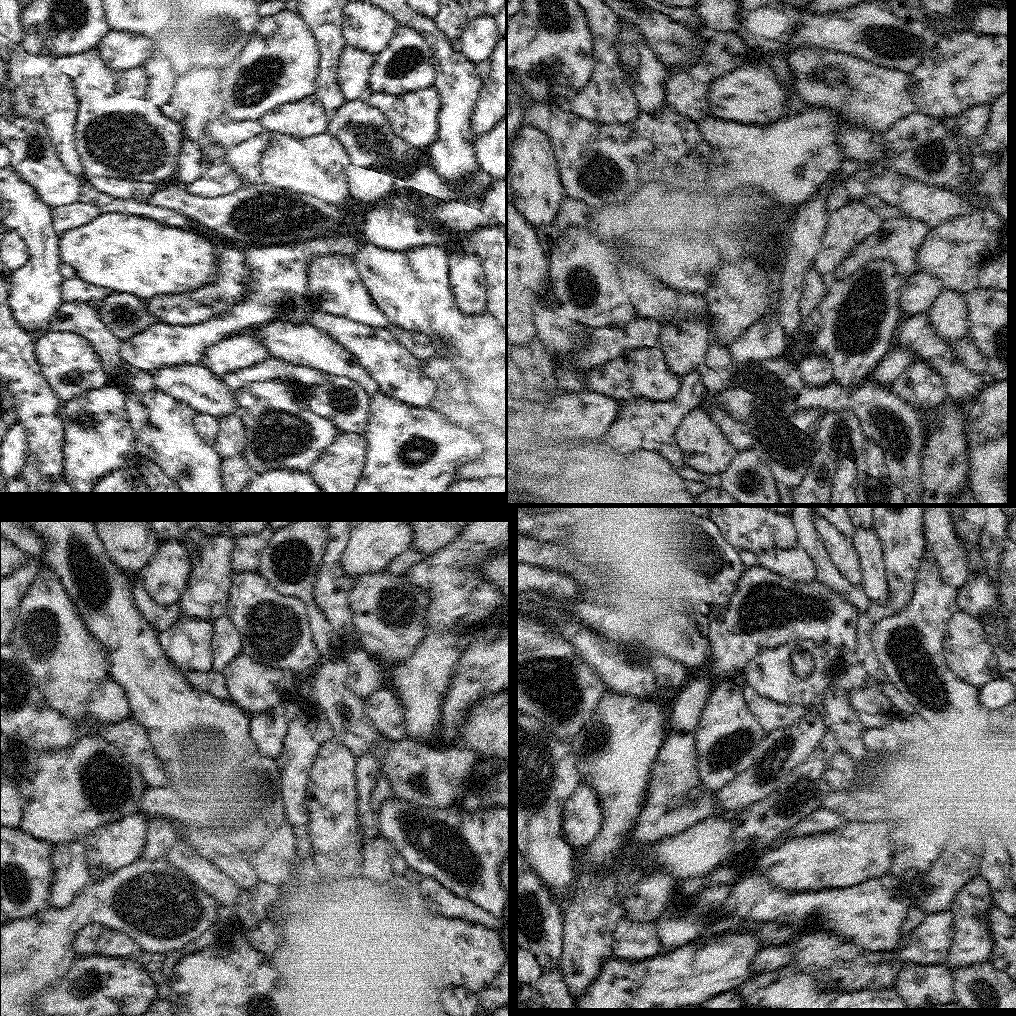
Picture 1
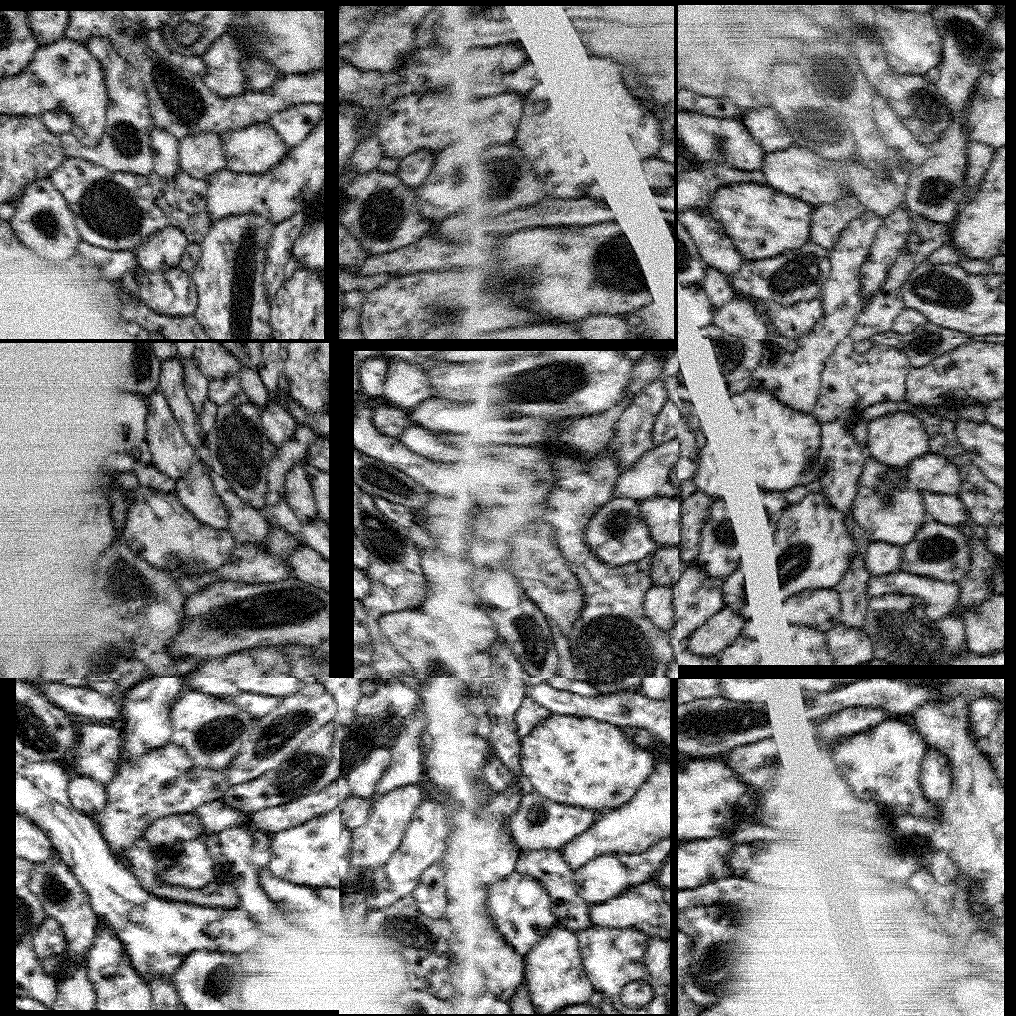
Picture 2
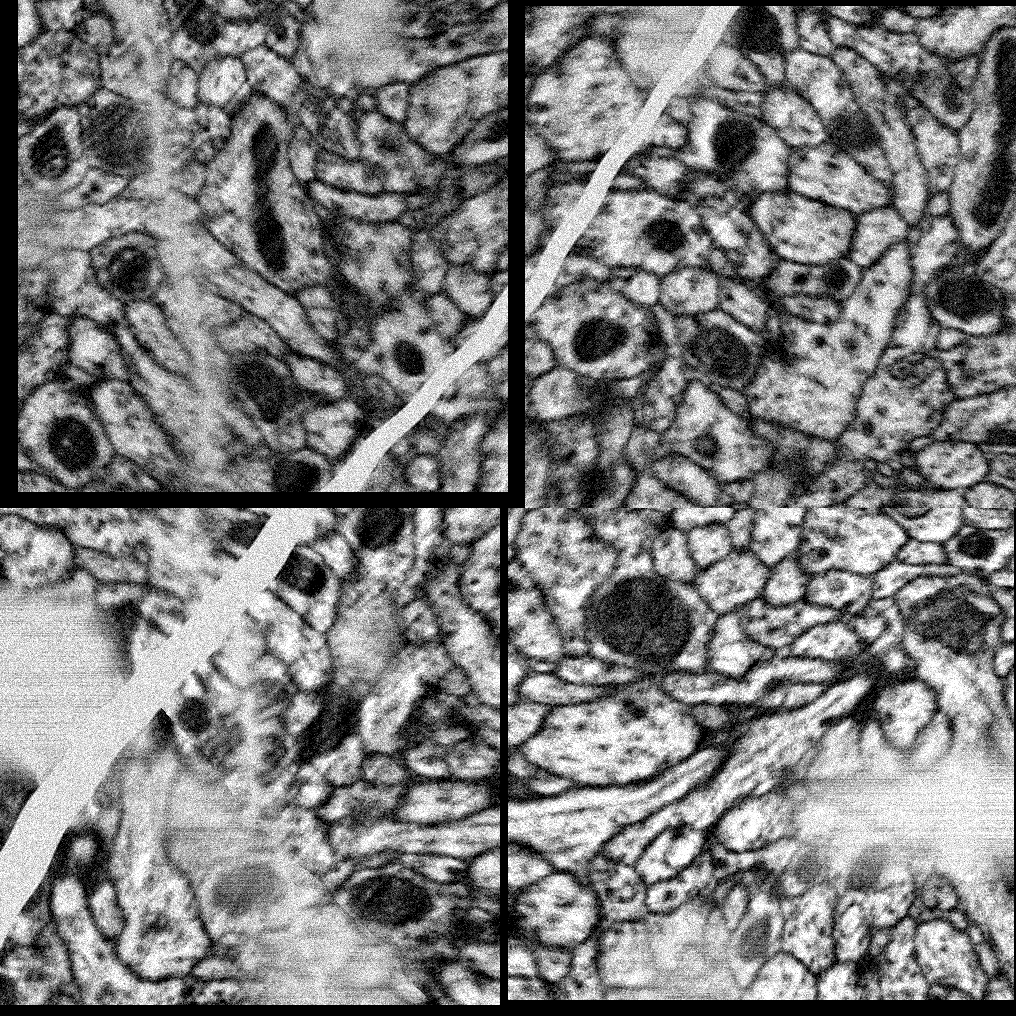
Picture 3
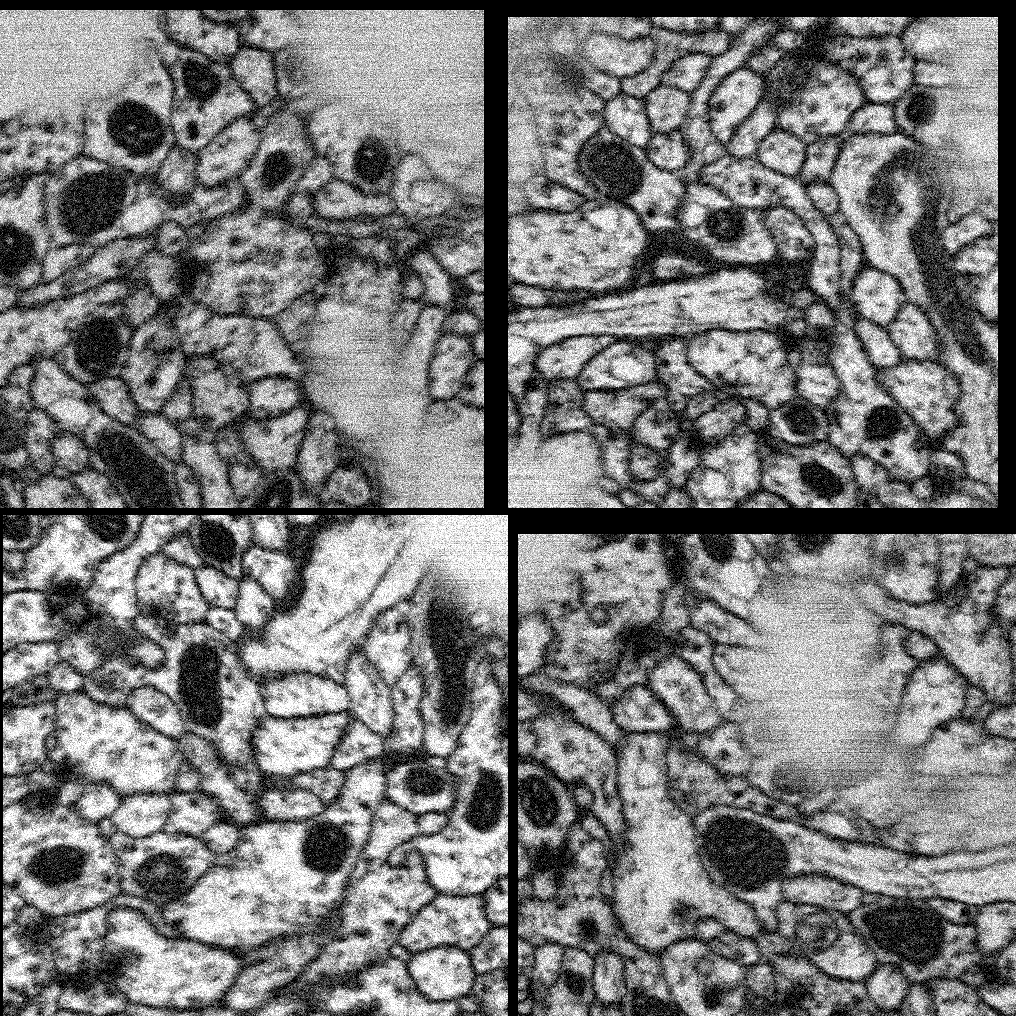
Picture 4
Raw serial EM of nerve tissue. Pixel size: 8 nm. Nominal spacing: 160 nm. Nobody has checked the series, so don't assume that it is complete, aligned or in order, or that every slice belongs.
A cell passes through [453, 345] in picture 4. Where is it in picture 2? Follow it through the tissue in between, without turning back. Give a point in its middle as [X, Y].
[421, 441]

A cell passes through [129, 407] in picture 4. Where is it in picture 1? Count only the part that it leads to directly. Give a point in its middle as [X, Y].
[704, 446]

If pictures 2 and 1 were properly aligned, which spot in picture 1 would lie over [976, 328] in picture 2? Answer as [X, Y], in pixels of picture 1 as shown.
[444, 871]

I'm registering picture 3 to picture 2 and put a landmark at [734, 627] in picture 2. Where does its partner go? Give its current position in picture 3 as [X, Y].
[793, 601]

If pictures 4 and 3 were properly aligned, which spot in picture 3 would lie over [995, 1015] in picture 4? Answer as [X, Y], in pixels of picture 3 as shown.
[487, 970]

